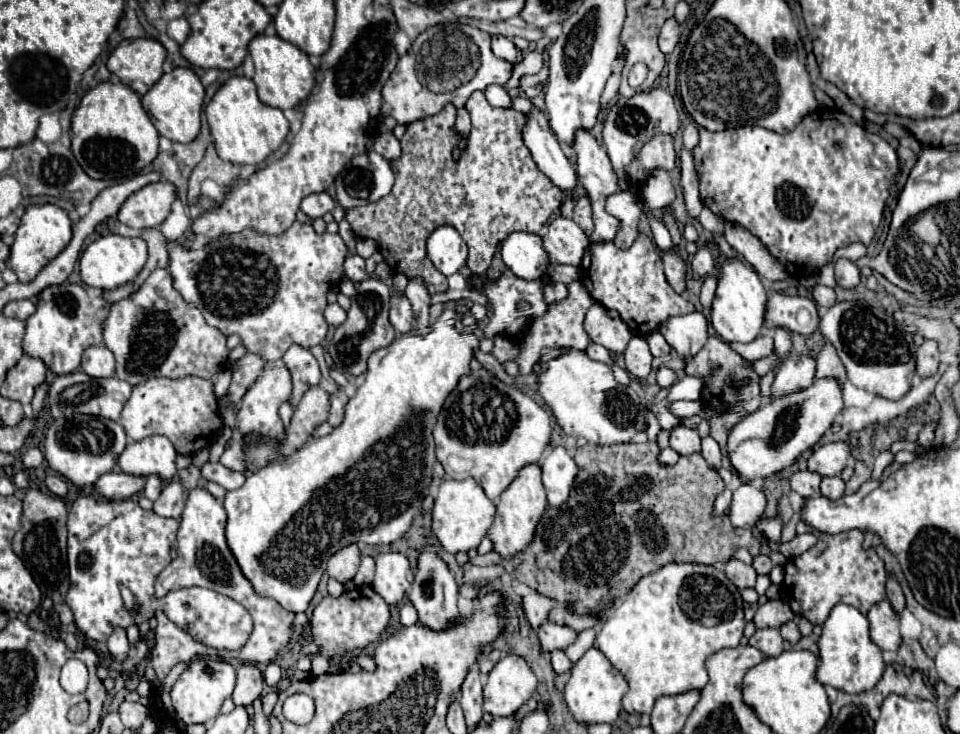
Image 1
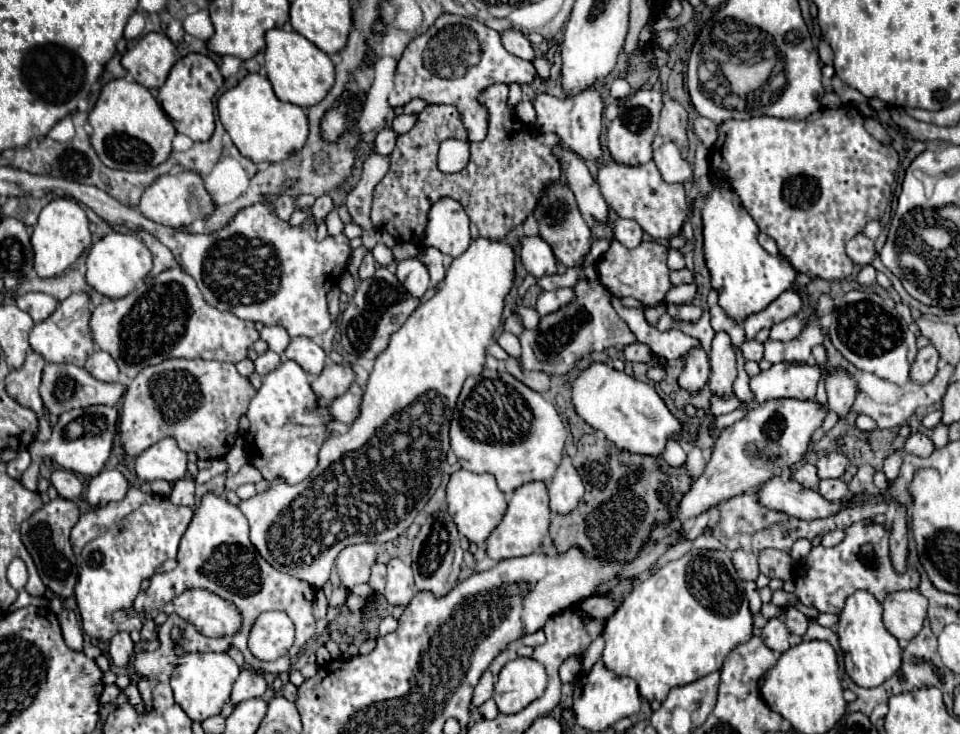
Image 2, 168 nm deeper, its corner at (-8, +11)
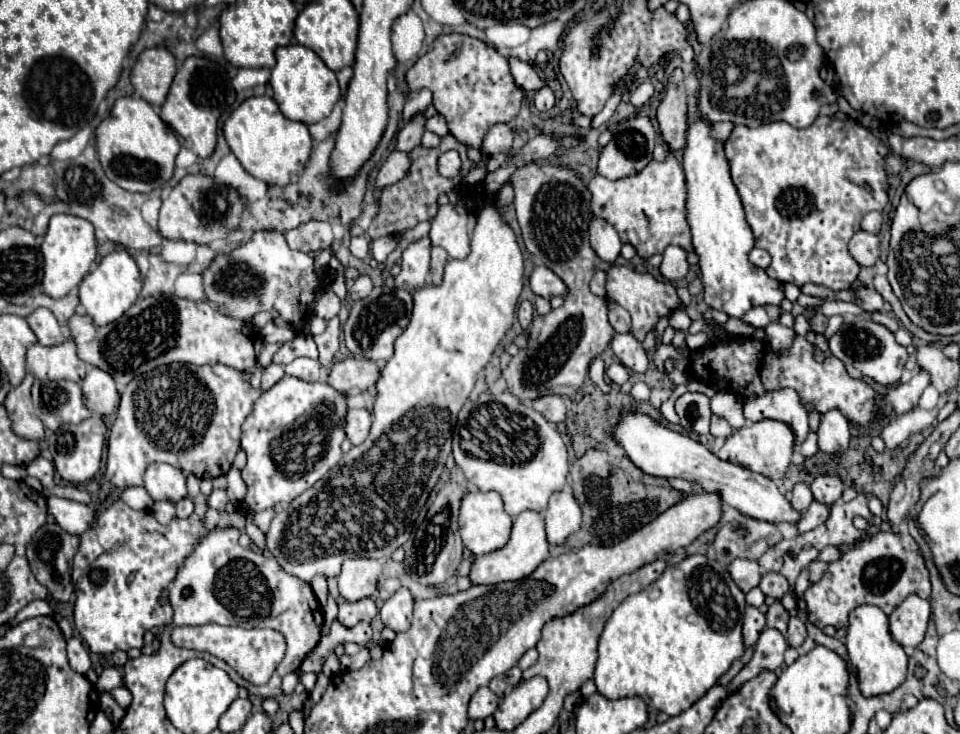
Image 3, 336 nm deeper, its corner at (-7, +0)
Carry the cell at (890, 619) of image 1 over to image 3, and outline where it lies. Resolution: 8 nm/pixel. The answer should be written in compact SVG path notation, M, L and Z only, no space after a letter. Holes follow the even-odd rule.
M910 594L890 614L890 634L900 646L918 646L924 640L930 620L930 604L916 594Z

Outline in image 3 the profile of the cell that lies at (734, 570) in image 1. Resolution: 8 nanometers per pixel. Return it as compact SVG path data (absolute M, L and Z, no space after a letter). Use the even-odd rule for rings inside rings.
M734 560L728 564L728 572L732 574L736 586L740 586L740 590L746 594L750 592L754 586L758 586L760 582L760 566L758 562L752 560Z

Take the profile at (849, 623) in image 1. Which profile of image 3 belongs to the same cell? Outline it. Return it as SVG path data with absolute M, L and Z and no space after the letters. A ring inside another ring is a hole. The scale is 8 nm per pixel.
M858 606L850 612L850 624L846 634L846 648L852 666L856 666L856 676L862 696L880 696L892 692L906 678L908 656L902 646L892 640L888 632L888 616L878 606Z

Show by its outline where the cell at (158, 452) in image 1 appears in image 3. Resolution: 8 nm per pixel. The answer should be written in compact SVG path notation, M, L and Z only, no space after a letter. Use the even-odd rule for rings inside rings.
M154 462L144 472L144 488L154 500L168 498L170 502L178 502L186 496L186 476L170 464Z

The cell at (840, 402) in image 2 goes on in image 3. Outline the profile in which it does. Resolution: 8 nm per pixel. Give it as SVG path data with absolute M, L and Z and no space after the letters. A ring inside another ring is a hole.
M832 408L820 416L820 428L818 428L818 446L822 452L834 454L844 452L850 442L850 422L848 418L838 410Z

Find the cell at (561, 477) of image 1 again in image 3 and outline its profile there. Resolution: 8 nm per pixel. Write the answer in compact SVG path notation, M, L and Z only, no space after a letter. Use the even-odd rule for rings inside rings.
M560 490L552 494L548 510L542 512L544 522L546 522L546 534L548 542L554 544L564 544L564 540L580 528L580 504L574 498L572 492Z

